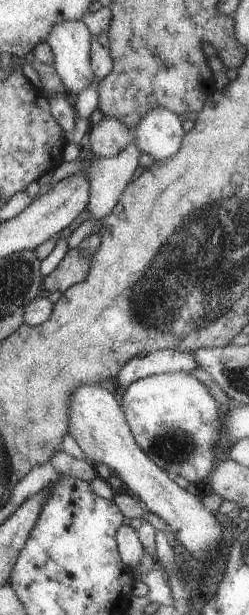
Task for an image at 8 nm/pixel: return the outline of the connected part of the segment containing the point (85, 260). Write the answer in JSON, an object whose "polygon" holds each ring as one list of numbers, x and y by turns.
{"polygon":[[82,246,68,249,58,267,46,277,45,288,51,293,68,290,78,282,83,282,91,273,92,255,84,255]]}

